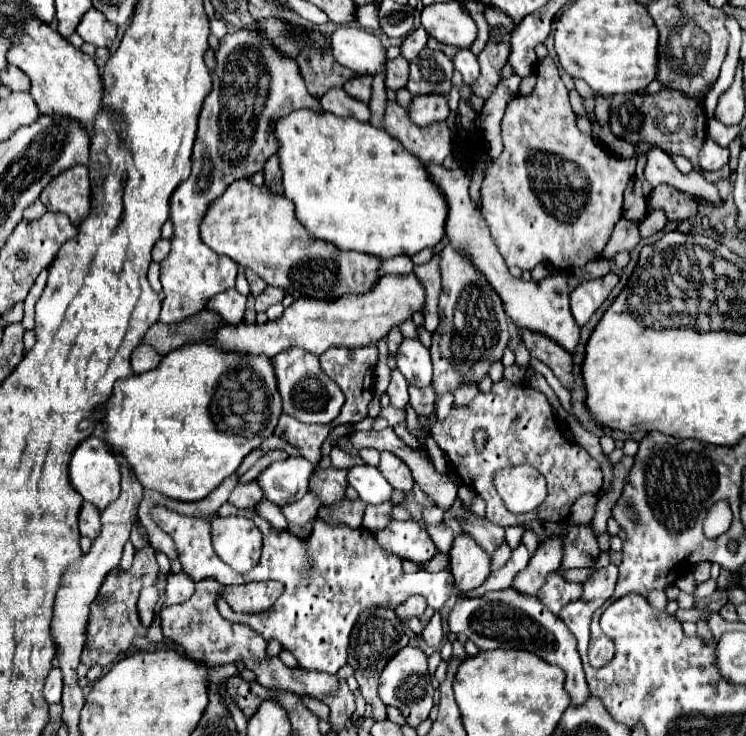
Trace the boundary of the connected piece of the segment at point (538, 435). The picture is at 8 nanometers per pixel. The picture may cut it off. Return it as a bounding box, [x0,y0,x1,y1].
[431,379,603,527]

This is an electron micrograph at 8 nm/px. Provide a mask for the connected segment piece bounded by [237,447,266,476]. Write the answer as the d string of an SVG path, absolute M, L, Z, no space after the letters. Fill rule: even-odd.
M260 448L253 450L245 459L242 461L241 465L237 470L238 476L243 475L247 472L260 458L262 458L266 453Z

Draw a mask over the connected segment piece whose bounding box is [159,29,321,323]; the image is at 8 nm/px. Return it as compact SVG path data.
M237 29L225 35L215 57L217 69L211 77L213 91L207 95L199 115L199 129L191 157L193 171L189 179L175 189L169 201L173 239L169 255L161 261L165 299L159 319L163 323L183 321L201 311L215 293L227 291L235 285L237 265L229 257L217 255L213 249L205 247L199 237L199 221L209 203L233 181L247 179L261 171L265 161L277 151L273 123L279 117L303 107L321 111L319 101L311 97L305 87L295 59L281 55L277 47L271 47L271 43L259 35L259 31Z

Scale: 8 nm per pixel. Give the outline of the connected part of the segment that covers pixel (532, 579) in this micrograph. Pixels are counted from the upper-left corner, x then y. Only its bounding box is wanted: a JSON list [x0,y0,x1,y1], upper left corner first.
[513,537,563,595]

